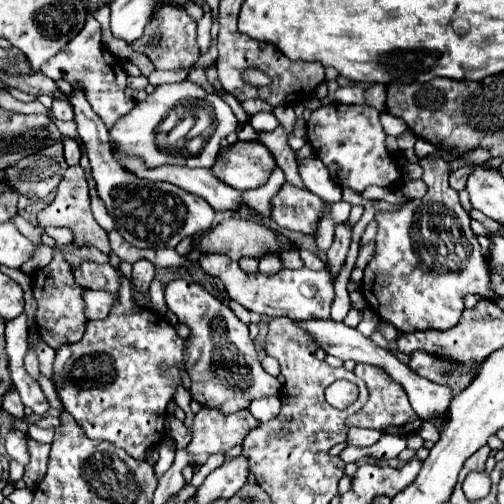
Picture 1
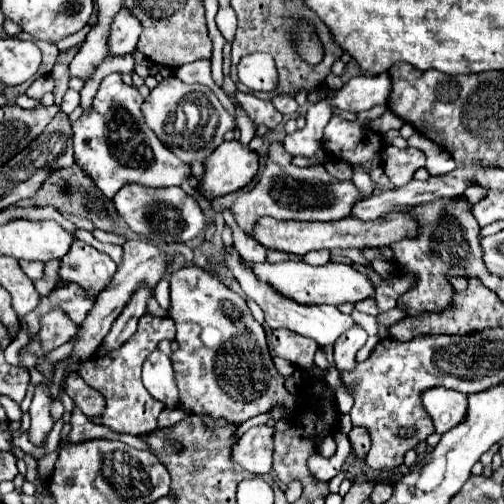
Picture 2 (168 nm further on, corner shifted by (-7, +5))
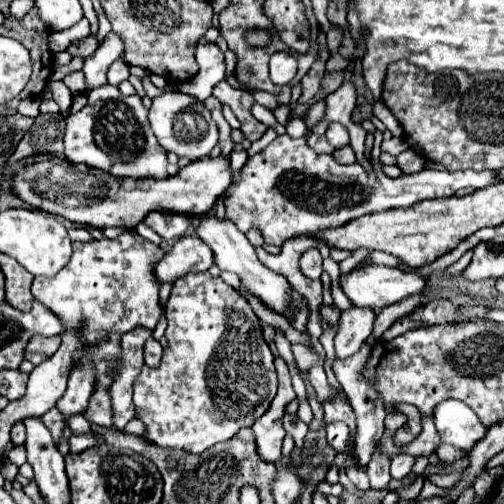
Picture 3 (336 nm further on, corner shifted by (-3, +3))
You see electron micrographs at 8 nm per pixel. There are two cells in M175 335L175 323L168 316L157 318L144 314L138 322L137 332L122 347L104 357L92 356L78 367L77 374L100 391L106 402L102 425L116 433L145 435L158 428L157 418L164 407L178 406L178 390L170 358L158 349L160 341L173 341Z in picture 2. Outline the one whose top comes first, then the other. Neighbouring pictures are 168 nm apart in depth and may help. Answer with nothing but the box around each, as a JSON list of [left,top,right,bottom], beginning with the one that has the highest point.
[[77,314,175,436],[142,349,178,407]]

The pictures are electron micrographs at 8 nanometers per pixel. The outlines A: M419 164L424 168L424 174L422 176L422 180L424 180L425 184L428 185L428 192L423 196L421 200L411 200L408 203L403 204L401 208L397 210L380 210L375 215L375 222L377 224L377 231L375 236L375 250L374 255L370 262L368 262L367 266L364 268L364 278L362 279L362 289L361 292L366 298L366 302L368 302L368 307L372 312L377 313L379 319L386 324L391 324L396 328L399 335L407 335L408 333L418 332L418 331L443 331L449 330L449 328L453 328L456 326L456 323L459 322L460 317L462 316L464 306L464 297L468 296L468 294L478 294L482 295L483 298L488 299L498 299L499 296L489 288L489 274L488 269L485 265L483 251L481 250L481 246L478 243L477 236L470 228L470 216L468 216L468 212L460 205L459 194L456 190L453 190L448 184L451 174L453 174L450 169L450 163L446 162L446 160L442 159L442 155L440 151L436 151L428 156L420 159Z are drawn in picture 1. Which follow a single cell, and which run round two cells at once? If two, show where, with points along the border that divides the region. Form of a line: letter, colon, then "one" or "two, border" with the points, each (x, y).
A: one

